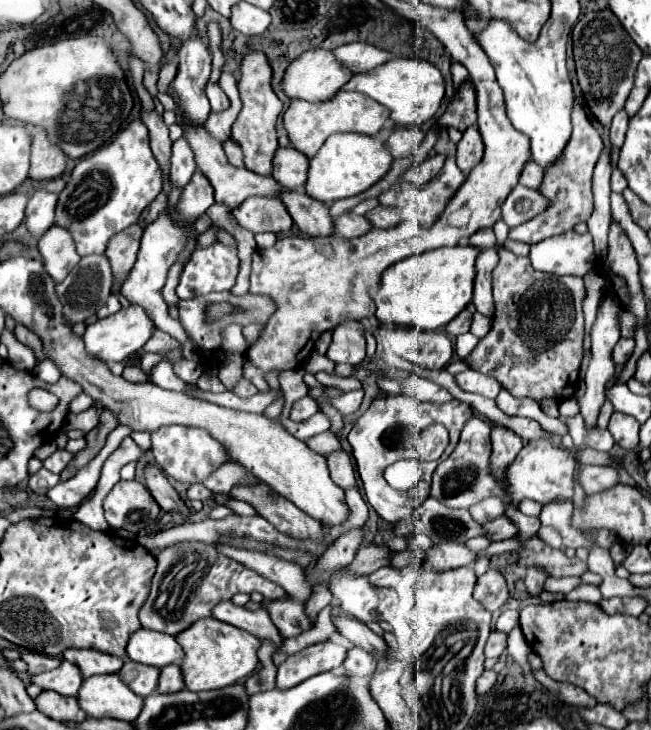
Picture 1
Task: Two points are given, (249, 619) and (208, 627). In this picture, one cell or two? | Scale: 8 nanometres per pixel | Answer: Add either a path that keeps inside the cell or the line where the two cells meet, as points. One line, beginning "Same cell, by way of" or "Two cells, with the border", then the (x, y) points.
Two cells, with the border (212, 617), (252, 634), (262, 643)

